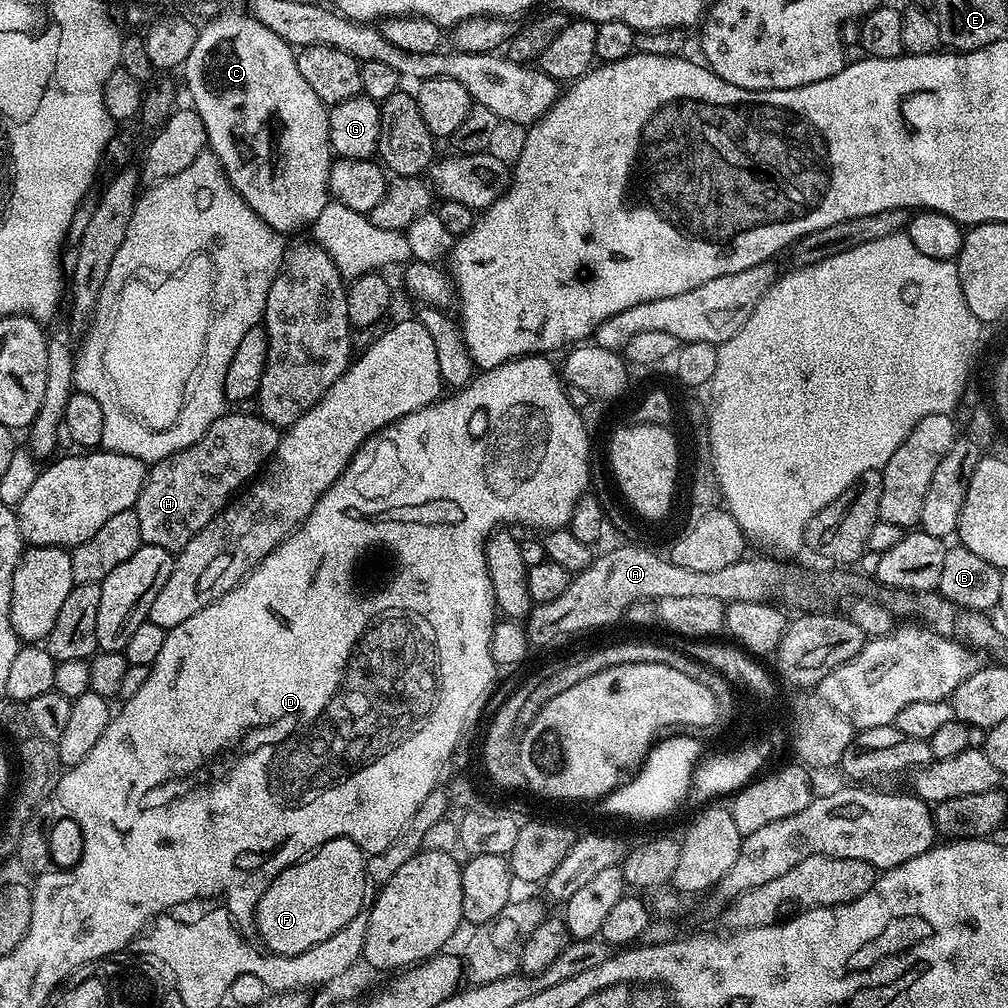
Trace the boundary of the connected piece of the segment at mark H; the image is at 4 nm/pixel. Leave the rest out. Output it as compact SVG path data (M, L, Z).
M229 410L225 412L194 446L186 446L186 450L178 450L178 454L170 454L170 458L162 458L151 465L148 476L144 480L142 490L138 494L134 511L138 518L138 530L143 543L162 546L173 554L180 551L213 520L216 515L229 506L230 501L267 465L282 435L281 429L266 422L259 414L252 416L248 410Z

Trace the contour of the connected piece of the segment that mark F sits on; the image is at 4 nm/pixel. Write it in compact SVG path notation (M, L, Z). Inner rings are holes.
M332 839L298 863L281 869L256 906L257 935L273 955L304 953L359 917L365 907L366 886L366 854L352 839Z

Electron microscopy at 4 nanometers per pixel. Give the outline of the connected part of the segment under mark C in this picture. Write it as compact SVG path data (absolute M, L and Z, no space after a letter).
M221 11L211 17L205 23L208 25L197 31L194 50L190 50L190 58L186 58L184 63L182 75L184 75L184 84L188 87L188 96L192 99L189 100L191 107L195 108L196 113L202 118L203 124L206 125L208 148L224 167L228 184L234 186L234 190L244 199L246 206L250 206L250 210L254 210L254 214L258 214L258 218L262 218L262 222L266 222L266 226L270 226L278 233L289 234L288 232L300 232L303 228L304 231L311 229L322 208L330 201L328 175L332 169L334 153L330 142L330 130L328 129L329 109L318 98L318 94L314 94L314 90L310 90L306 78L302 78L302 73L298 70L296 52L291 44L286 43L282 38L278 38L278 34L274 34L274 30L266 30L250 14L244 13L243 16L240 12L223 12Z

